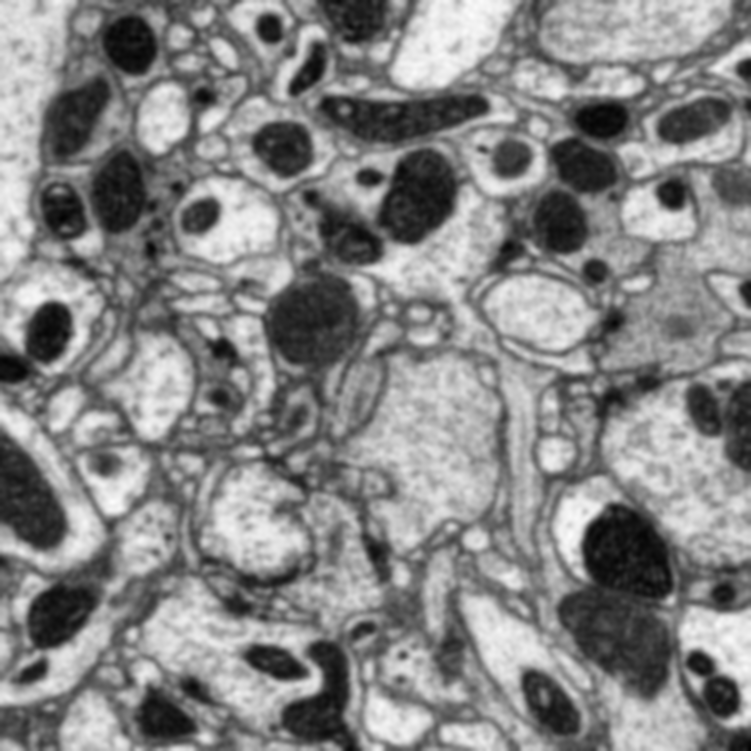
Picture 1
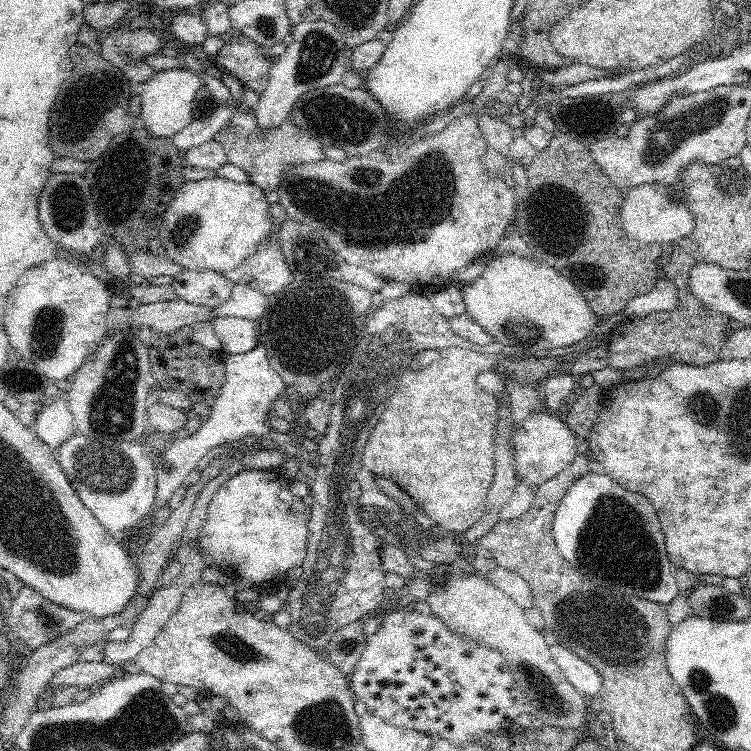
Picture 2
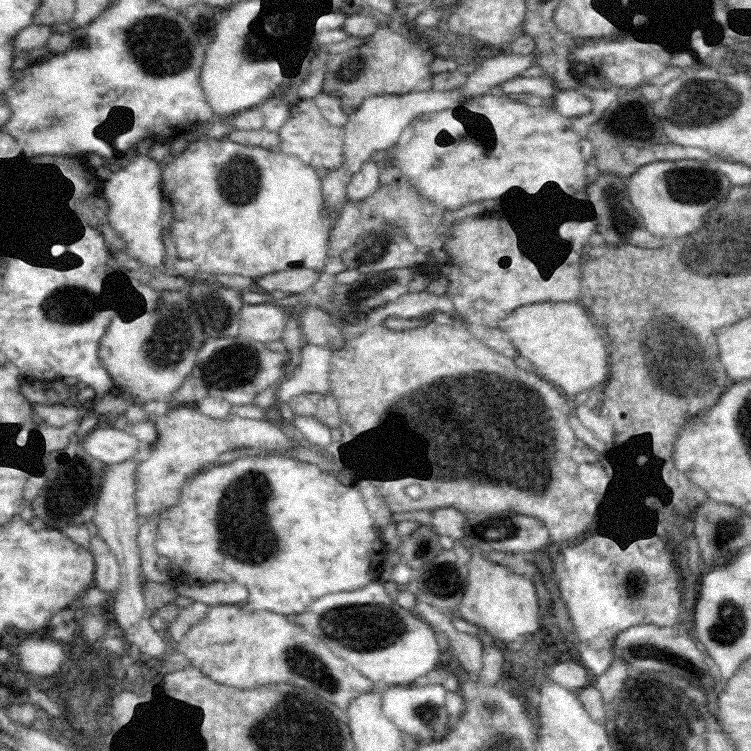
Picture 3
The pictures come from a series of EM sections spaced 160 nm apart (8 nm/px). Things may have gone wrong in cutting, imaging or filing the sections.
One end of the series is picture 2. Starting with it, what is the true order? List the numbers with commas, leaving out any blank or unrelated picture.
2, 1, 3

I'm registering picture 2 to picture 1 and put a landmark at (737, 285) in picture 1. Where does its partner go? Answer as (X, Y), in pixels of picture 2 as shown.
(737, 285)

